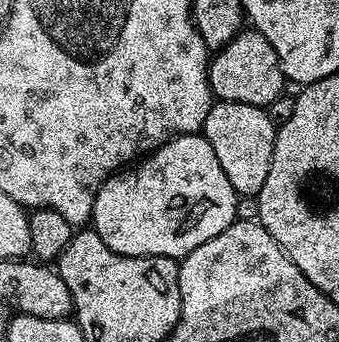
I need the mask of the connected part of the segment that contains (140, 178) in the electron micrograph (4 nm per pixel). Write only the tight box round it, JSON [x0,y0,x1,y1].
[90,133,236,260]

